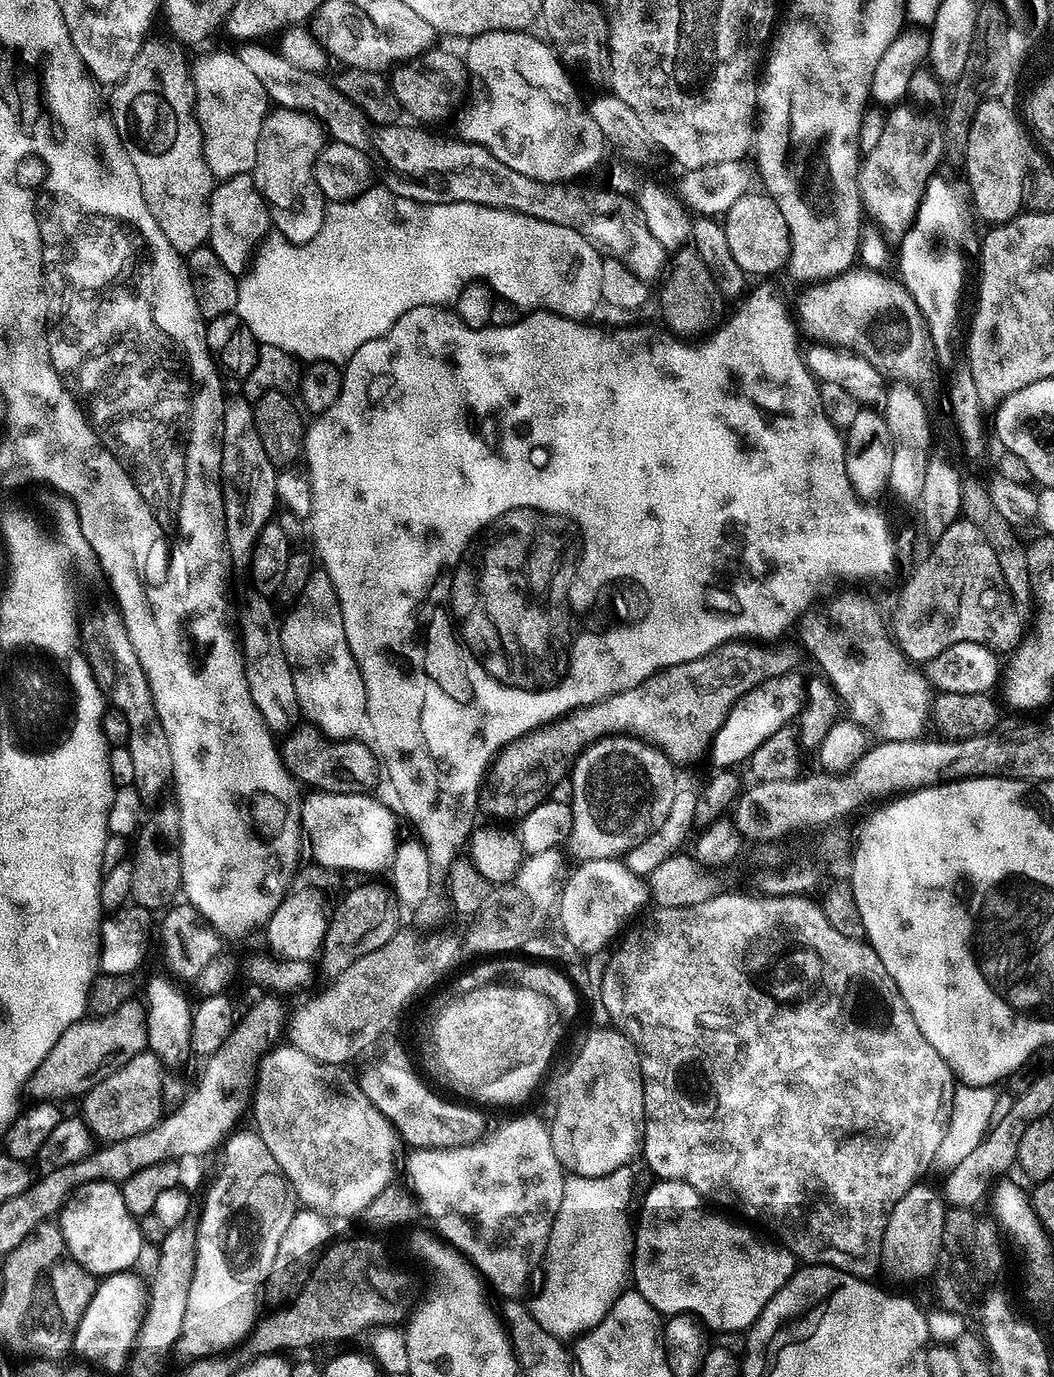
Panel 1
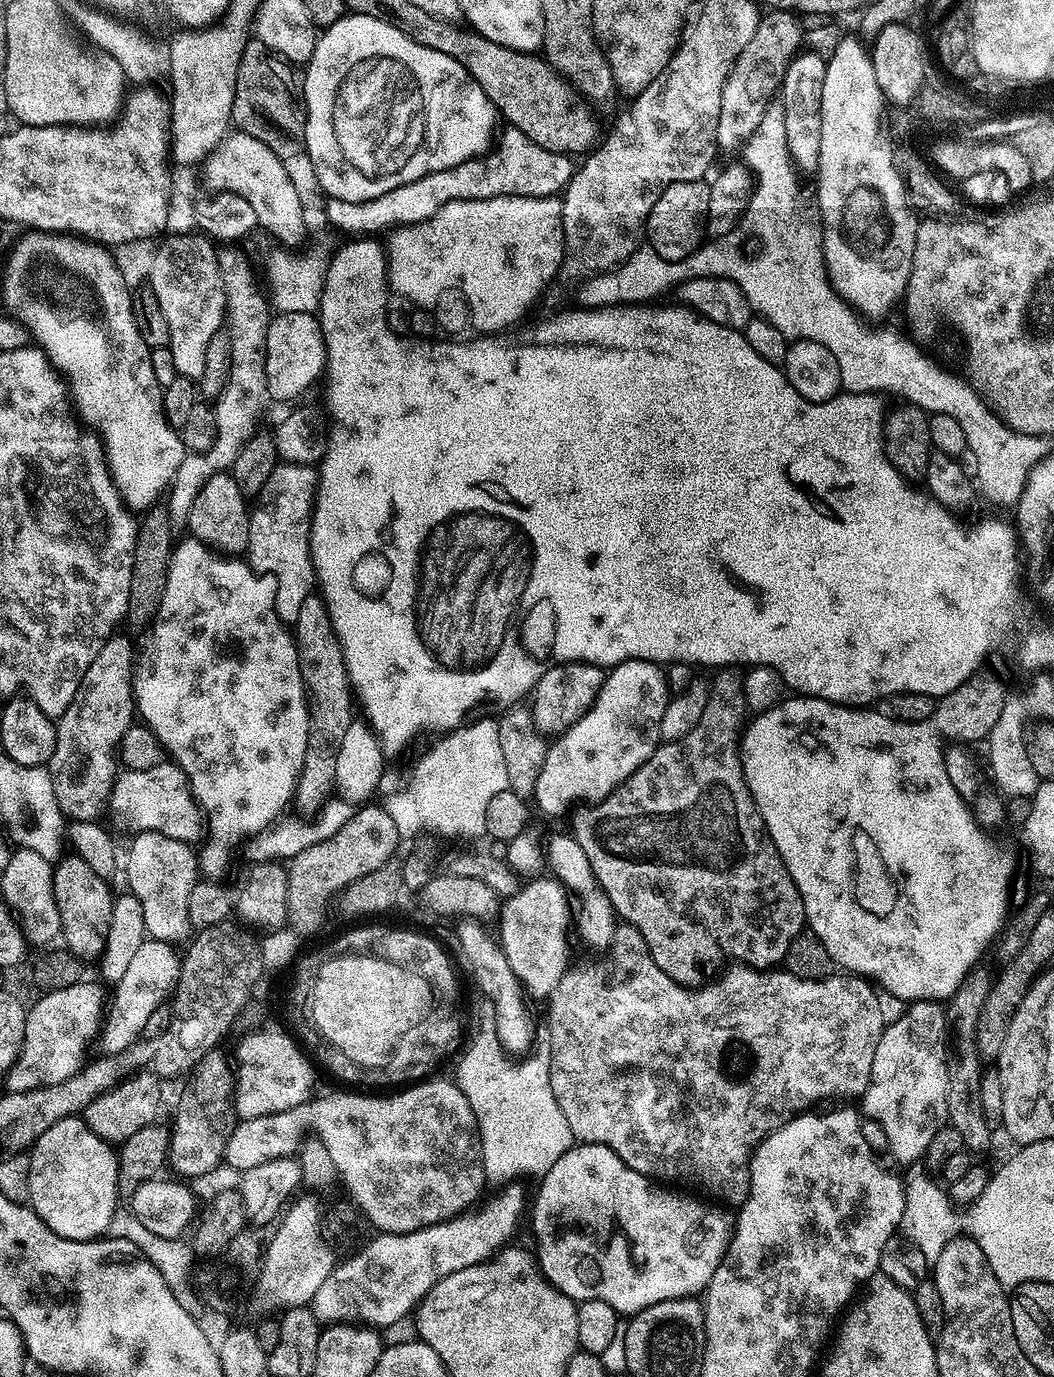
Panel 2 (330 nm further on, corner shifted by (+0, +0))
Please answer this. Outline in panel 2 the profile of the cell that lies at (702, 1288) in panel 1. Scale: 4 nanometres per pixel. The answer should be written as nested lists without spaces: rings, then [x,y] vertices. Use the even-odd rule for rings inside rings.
[[[577,1143],[570,1150],[566,1150],[566,1154],[562,1154],[562,1158],[558,1158],[558,1162],[554,1162],[554,1166],[550,1166],[550,1170],[542,1177],[539,1184],[540,1189],[536,1192],[536,1201],[533,1204],[531,1201],[530,1204],[532,1232],[536,1235],[534,1255],[540,1268],[544,1271],[544,1276],[560,1292],[577,1302],[582,1300],[610,1300],[615,1303],[617,1313],[635,1314],[663,1300],[682,1300],[695,1297],[707,1289],[714,1270],[718,1270],[718,1266],[728,1249],[728,1244],[732,1241],[734,1224],[726,1213],[719,1212],[718,1209],[711,1208],[710,1205],[703,1204],[702,1201],[695,1200],[692,1196],[683,1196],[680,1193],[683,1191],[673,1190],[663,1183],[638,1174],[638,1170],[634,1170],[629,1164],[622,1162],[622,1158],[618,1158],[618,1154],[614,1154],[614,1150],[610,1150],[601,1144]]]

